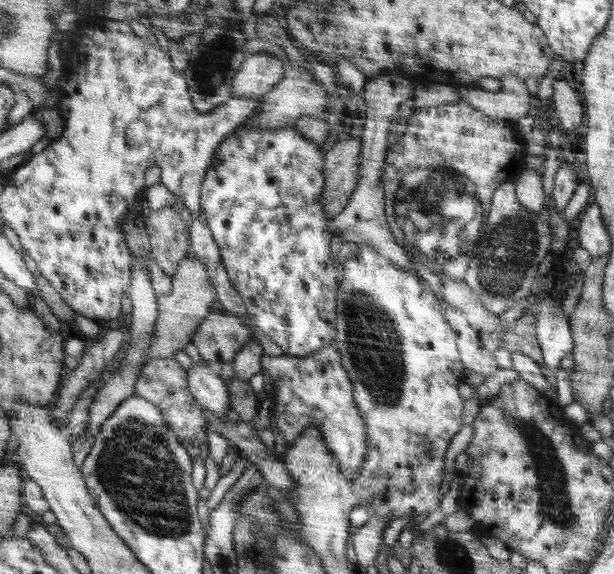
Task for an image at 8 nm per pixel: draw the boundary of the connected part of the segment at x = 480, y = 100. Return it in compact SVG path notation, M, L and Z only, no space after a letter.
M504 76L499 80L502 83L499 92L460 88L459 98L476 110L503 121L525 119L532 98L525 79L519 76Z

